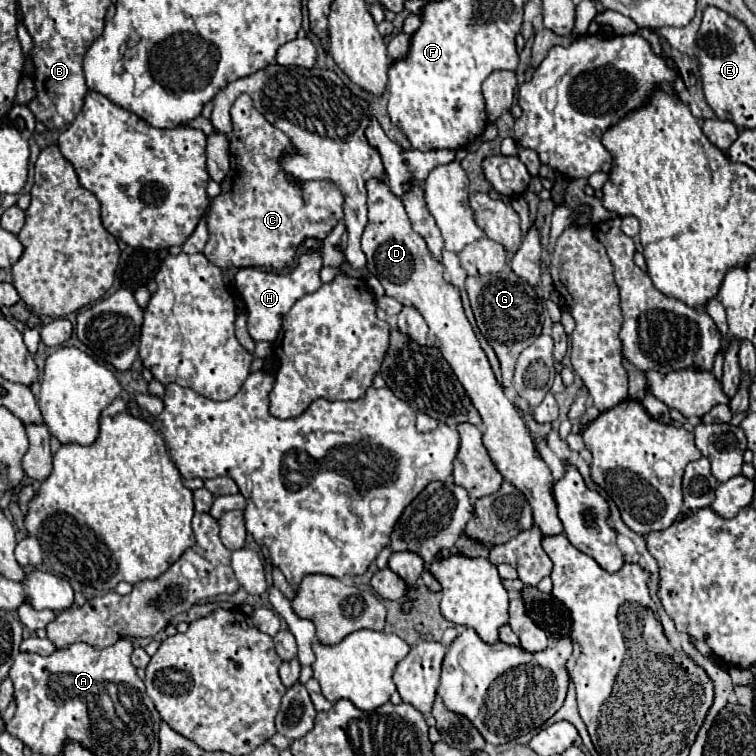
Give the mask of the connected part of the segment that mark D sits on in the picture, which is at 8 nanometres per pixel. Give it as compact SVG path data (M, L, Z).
M373 178L367 182L367 206L369 222L361 236L361 250L367 256L367 270L379 278L387 296L395 298L403 306L411 304L419 308L421 316L429 324L429 344L435 344L435 348L443 352L443 358L451 364L467 396L471 398L471 402L483 418L483 444L491 452L491 460L495 460L495 466L499 468L503 478L525 494L527 502L533 508L535 526L543 532L543 536L561 534L563 526L557 516L557 504L553 498L551 470L537 454L535 444L517 408L497 384L487 356L481 350L475 332L463 312L459 290L453 284L445 282L443 266L431 258L425 240L411 228L403 202L397 196L391 196L383 180Z

